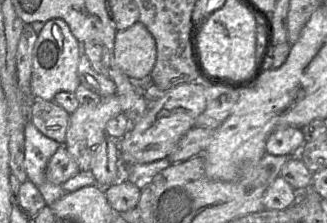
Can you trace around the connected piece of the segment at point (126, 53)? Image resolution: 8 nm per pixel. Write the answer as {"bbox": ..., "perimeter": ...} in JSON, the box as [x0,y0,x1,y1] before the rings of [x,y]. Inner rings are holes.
{"bbox":[113,21,156,83],"perimeter":[[[140,21],[125,30],[117,31],[113,50],[114,62],[135,82],[148,83],[156,56],[155,39]]]}

